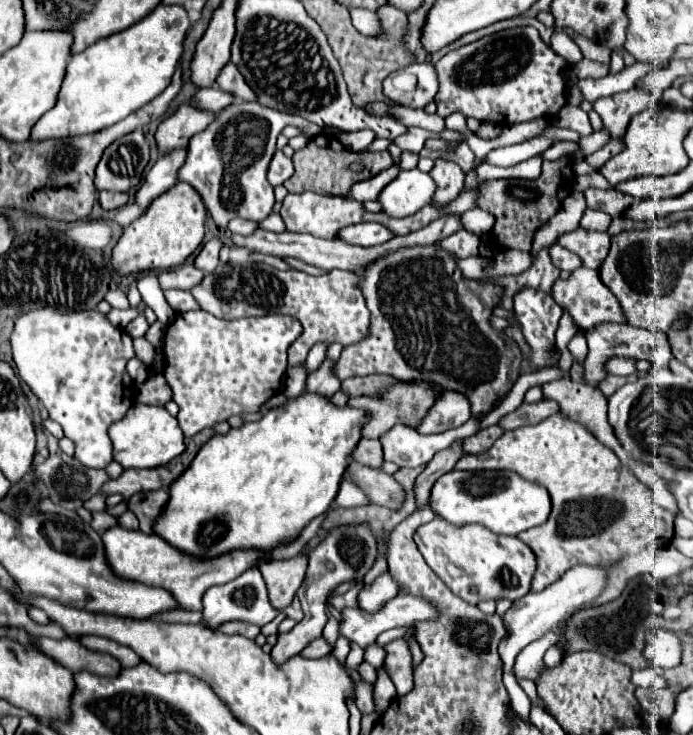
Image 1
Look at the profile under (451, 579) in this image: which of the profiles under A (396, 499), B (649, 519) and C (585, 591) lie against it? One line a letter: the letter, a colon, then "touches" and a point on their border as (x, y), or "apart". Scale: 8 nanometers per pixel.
A: apart
B: touches (535, 558)
C: touches (522, 596)

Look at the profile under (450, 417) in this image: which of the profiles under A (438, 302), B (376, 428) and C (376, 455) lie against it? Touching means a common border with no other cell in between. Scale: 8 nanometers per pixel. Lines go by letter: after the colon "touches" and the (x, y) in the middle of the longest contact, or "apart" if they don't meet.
A: touches (464, 397)
B: touches (429, 409)
C: apart

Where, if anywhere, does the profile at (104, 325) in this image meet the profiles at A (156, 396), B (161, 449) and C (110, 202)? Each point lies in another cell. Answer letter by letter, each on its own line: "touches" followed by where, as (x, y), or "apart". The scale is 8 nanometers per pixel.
A: touches (135, 394)
B: touches (111, 425)
C: apart

